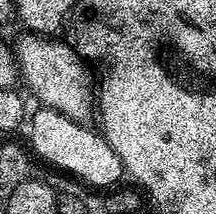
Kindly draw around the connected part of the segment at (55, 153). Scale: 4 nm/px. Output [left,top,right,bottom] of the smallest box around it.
[28,108,124,188]

